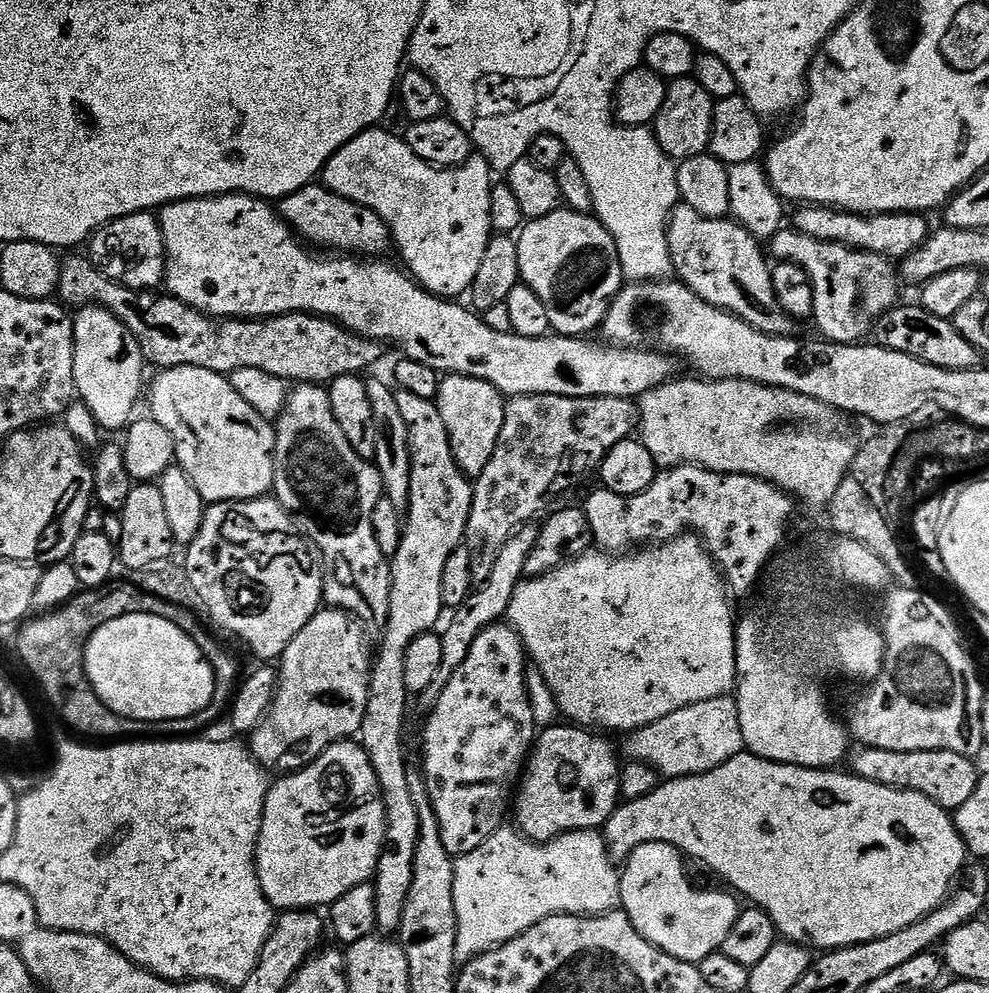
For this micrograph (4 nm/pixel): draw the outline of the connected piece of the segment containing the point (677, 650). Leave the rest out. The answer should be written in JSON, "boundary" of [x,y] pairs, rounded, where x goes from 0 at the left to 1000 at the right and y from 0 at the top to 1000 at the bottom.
{"boundary":[[[693,538],[691,540],[683,540],[681,543],[673,548],[666,550],[651,550],[646,554],[636,555],[634,558],[616,558],[610,554],[596,554],[589,556],[587,560],[582,560],[579,564],[574,564],[568,570],[564,570],[555,576],[549,576],[546,580],[531,582],[520,594],[520,602],[518,608],[514,612],[513,623],[516,625],[522,637],[528,642],[533,660],[536,662],[537,668],[544,675],[548,675],[548,679],[552,683],[552,687],[558,696],[558,702],[562,705],[562,711],[567,722],[572,721],[579,730],[594,731],[599,735],[615,735],[611,733],[620,733],[623,737],[631,737],[630,739],[638,739],[645,733],[651,733],[655,729],[665,727],[665,723],[673,723],[673,719],[681,719],[681,715],[690,715],[690,711],[698,711],[702,707],[714,707],[714,703],[726,703],[727,701],[737,700],[744,691],[744,628],[742,620],[740,624],[740,612],[736,609],[735,600],[738,600],[737,593],[734,591],[734,585],[724,567],[712,550],[712,545],[703,538]]]}

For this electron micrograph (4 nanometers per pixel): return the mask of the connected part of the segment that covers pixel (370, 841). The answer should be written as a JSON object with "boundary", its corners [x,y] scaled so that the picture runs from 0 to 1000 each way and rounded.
{"boundary":[[[355,744],[346,745],[342,749],[336,749],[325,761],[323,761],[316,769],[310,769],[308,773],[294,779],[287,779],[282,782],[283,787],[276,789],[271,795],[271,803],[267,809],[267,819],[265,820],[265,828],[263,829],[263,839],[261,840],[261,848],[259,849],[259,879],[263,885],[265,896],[269,900],[269,904],[274,908],[276,915],[279,916],[324,916],[324,913],[335,912],[339,906],[346,904],[346,900],[350,900],[350,896],[358,896],[358,892],[363,890],[371,890],[380,881],[380,873],[382,872],[382,864],[384,857],[388,854],[388,805],[384,799],[382,792],[382,783],[378,779],[378,771],[374,771],[374,763],[370,763],[370,755],[365,753],[363,748],[357,747]]]}

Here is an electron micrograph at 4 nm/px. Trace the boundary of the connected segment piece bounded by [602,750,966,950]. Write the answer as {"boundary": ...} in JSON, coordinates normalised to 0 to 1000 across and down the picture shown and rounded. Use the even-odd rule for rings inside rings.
{"boundary":[[[753,755],[717,777],[672,784],[651,804],[631,806],[611,830],[609,841],[615,853],[615,863],[619,865],[620,870],[627,872],[634,867],[640,856],[650,850],[669,848],[681,852],[693,863],[701,862],[702,865],[709,866],[718,877],[725,878],[737,890],[733,891],[741,899],[749,903],[752,901],[756,908],[770,915],[775,920],[779,920],[786,940],[792,946],[799,947],[802,951],[812,951],[818,957],[858,955],[865,951],[875,951],[881,947],[896,945],[896,941],[904,941],[928,928],[959,905],[965,894],[963,885],[967,881],[970,883],[977,874],[975,845],[969,840],[966,825],[954,815],[949,814],[940,804],[927,798],[918,798],[914,794],[901,794],[892,792],[888,788],[873,785],[870,781],[858,779],[856,776],[855,778],[845,776],[849,775],[788,769],[782,765],[771,765],[770,762],[763,761],[761,757]]]}

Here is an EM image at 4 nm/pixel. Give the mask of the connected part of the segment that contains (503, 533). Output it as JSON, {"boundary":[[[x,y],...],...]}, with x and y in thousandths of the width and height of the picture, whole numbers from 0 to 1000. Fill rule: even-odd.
{"boundary":[[[540,397],[517,400],[510,408],[510,428],[504,441],[504,449],[495,465],[491,465],[491,473],[487,473],[487,477],[480,480],[477,489],[477,513],[469,543],[477,559],[478,589],[489,588],[491,582],[495,582],[495,574],[499,570],[499,562],[504,562],[504,554],[512,550],[512,546],[524,533],[539,527],[545,516],[553,517],[563,507],[561,504],[565,499],[570,499],[577,491],[584,490],[598,475],[600,478],[613,461],[613,457],[621,453],[625,445],[640,438],[644,427],[644,408],[633,399],[576,401]]]}

